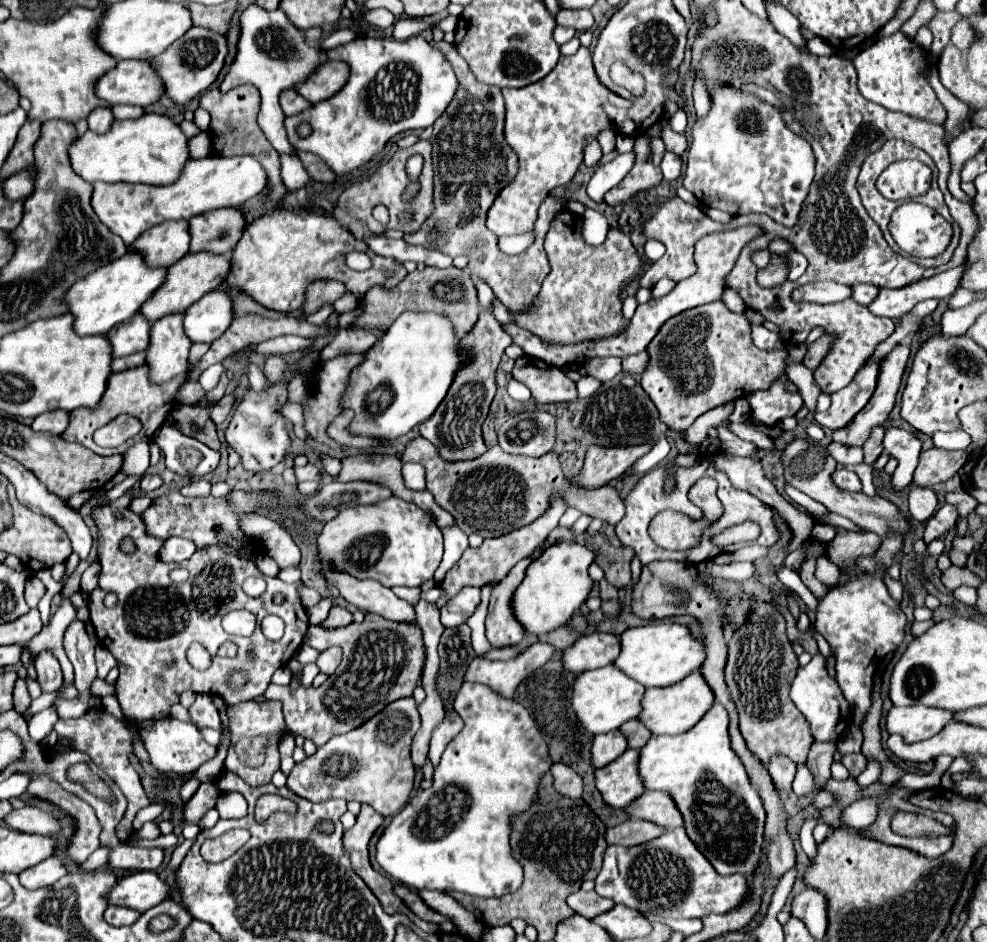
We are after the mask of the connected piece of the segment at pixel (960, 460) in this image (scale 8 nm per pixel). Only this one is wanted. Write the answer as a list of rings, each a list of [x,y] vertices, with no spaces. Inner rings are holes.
[[[929,448],[921,452],[915,472],[915,484],[923,488],[937,486],[955,476],[969,458],[969,448],[963,452],[947,452],[941,448]]]

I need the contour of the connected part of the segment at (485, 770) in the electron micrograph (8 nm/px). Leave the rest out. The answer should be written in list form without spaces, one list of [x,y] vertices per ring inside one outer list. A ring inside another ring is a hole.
[[[465,682],[461,686],[461,692],[455,698],[455,710],[457,714],[465,720],[463,730],[447,744],[445,752],[441,754],[439,764],[433,768],[433,786],[427,790],[419,790],[409,802],[407,806],[391,820],[391,824],[385,828],[383,836],[377,842],[377,862],[379,866],[395,880],[403,882],[409,888],[415,890],[443,890],[443,892],[463,892],[463,894],[471,894],[471,896],[479,896],[479,898],[501,898],[505,894],[515,892],[521,882],[523,882],[523,866],[511,856],[511,846],[509,846],[509,836],[511,836],[511,820],[513,816],[519,816],[523,812],[527,812],[535,800],[535,794],[539,790],[539,780],[545,772],[549,772],[553,760],[549,756],[549,748],[547,742],[543,738],[543,734],[539,732],[535,720],[531,718],[531,714],[527,712],[527,708],[511,698],[503,698],[501,694],[497,694],[493,688],[489,688],[487,684],[475,684],[475,682]]]

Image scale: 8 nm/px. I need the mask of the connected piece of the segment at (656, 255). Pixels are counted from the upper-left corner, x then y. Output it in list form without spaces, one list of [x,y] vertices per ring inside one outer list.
[[[647,240],[645,242],[645,252],[643,252],[643,258],[647,260],[647,264],[659,260],[665,252],[665,246],[659,242],[659,240]]]

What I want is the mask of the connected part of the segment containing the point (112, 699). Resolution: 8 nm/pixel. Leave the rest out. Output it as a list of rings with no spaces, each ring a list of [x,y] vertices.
[[[111,694],[111,696],[105,696],[105,698],[101,698],[101,702],[104,709],[107,710],[107,712],[109,712],[110,714],[113,714],[118,720],[123,720],[129,725],[135,726],[123,715],[123,712],[121,711],[119,702],[117,700],[117,696],[113,696],[113,694]]]

